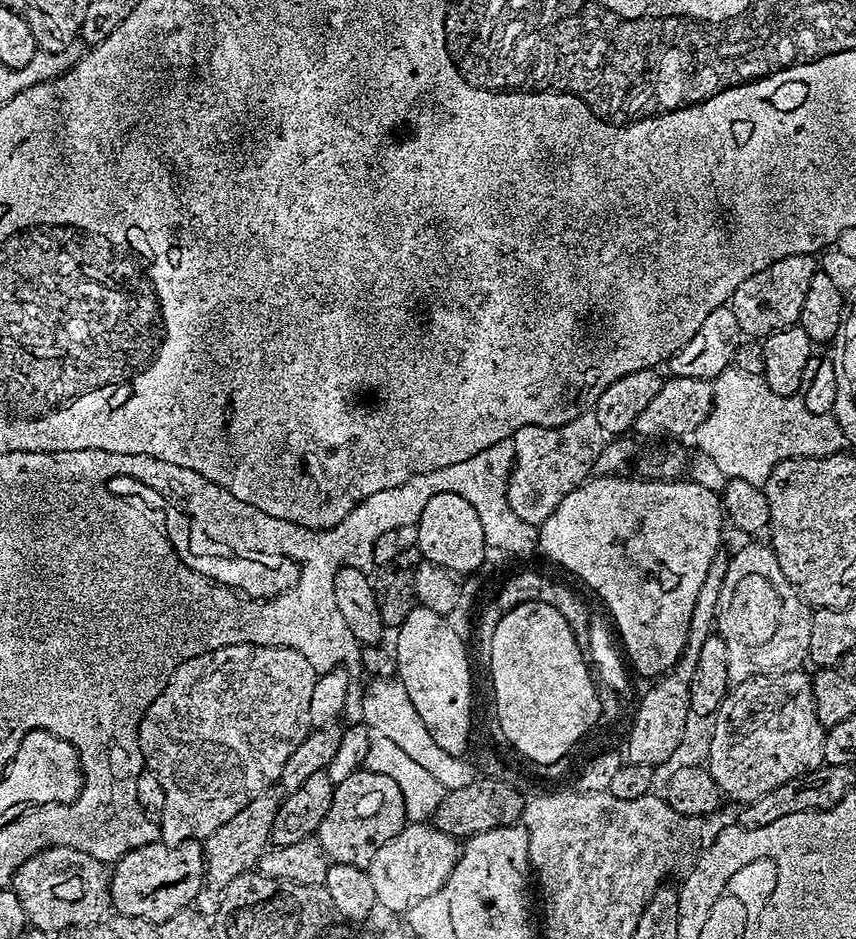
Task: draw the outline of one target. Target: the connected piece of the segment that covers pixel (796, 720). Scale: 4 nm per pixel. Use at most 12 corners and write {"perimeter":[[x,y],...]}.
{"perimeter":[[754,676],[715,713],[706,769],[737,805],[815,773],[812,676]]}

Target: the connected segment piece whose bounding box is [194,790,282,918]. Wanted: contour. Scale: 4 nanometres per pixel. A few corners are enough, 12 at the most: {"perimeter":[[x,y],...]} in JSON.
{"perimeter":[[269,790],[202,841],[207,890],[217,915],[224,892],[269,847],[282,803]]}

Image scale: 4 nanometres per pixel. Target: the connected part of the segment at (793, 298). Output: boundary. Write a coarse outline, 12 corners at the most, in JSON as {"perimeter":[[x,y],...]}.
{"perimeter":[[815,255],[758,270],[730,307],[748,338],[799,325]]}

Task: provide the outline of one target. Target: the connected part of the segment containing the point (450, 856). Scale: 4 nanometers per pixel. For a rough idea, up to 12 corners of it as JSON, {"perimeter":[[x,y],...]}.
{"perimeter":[[428,822],[366,865],[381,909],[404,914],[445,891],[458,844]]}

